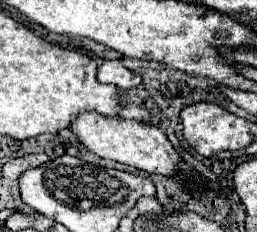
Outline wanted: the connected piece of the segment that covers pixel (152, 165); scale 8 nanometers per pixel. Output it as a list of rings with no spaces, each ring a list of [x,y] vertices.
[[[94,112],[80,114],[76,122],[72,122],[70,130],[80,138],[80,142],[94,152],[100,158],[108,158],[126,166],[134,166],[138,170],[144,170],[148,174],[160,174],[160,176],[176,176],[178,174],[178,164],[180,164],[180,154],[174,150],[166,134],[150,124],[140,124],[136,120],[126,120],[126,118],[104,118],[96,116]]]

